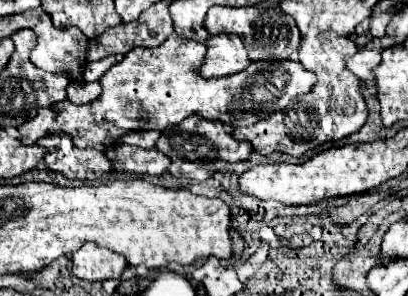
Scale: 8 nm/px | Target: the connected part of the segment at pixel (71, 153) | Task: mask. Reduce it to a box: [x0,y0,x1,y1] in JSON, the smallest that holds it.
[37,133,111,179]

